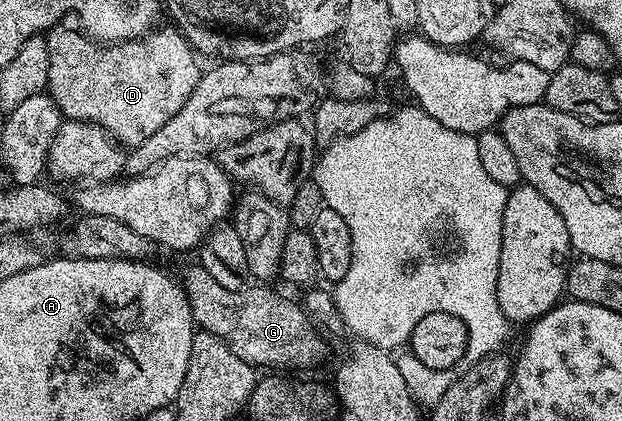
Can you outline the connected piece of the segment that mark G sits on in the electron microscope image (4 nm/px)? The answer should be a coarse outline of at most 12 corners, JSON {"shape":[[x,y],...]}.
{"shape":[[188,266],[199,329],[252,367],[316,366],[317,327],[264,284]]}

